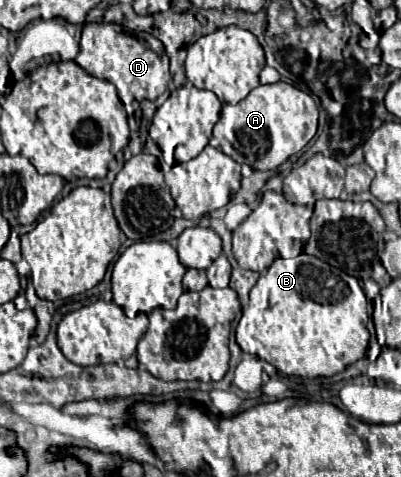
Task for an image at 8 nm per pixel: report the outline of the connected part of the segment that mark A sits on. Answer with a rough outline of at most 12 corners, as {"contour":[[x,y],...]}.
{"contour":[[284,81],[224,105],[210,145],[260,171],[318,129],[314,99]]}

